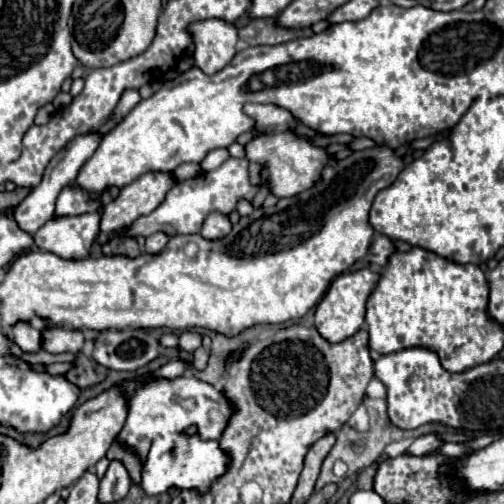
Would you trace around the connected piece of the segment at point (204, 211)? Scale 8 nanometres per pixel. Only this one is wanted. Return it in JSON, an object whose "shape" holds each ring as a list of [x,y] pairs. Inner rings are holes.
{"shape":[[[230,157],[228,161],[224,161],[218,169],[214,171],[204,171],[194,179],[188,181],[176,181],[170,191],[166,193],[164,201],[146,217],[140,217],[140,221],[136,221],[136,225],[132,225],[130,235],[152,235],[152,233],[166,233],[168,237],[174,235],[192,235],[198,233],[204,219],[212,213],[218,211],[222,215],[230,215],[232,211],[236,211],[236,205],[240,199],[252,201],[254,195],[258,193],[258,185],[250,183],[250,173],[248,173],[250,161],[244,159],[234,159]]]}

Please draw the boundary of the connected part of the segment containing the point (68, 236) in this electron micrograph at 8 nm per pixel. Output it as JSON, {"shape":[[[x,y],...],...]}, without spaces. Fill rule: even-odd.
{"shape":[[[86,213],[84,217],[60,217],[60,221],[48,221],[46,225],[42,225],[34,235],[34,241],[42,251],[56,253],[62,259],[86,259],[96,239],[98,225],[100,213]]]}

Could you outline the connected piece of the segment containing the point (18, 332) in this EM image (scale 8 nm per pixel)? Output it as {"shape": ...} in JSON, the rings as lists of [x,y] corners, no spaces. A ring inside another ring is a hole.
{"shape":[[[18,321],[12,325],[12,333],[14,333],[14,341],[16,345],[24,351],[24,353],[36,353],[40,349],[42,343],[42,335],[40,331],[28,323],[28,321]]]}

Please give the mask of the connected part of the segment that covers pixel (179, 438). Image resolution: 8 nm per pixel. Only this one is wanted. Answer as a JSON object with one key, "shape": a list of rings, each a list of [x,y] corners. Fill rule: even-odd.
{"shape":[[[186,431],[178,433],[174,437],[174,443],[170,449],[164,449],[164,445],[152,445],[144,465],[142,465],[142,483],[140,487],[144,489],[146,495],[160,495],[166,493],[168,489],[188,489],[188,491],[198,491],[200,495],[208,493],[210,487],[214,485],[216,479],[220,479],[228,467],[230,467],[232,459],[230,455],[220,447],[220,441],[206,441],[202,439],[198,433],[188,435]]]}

